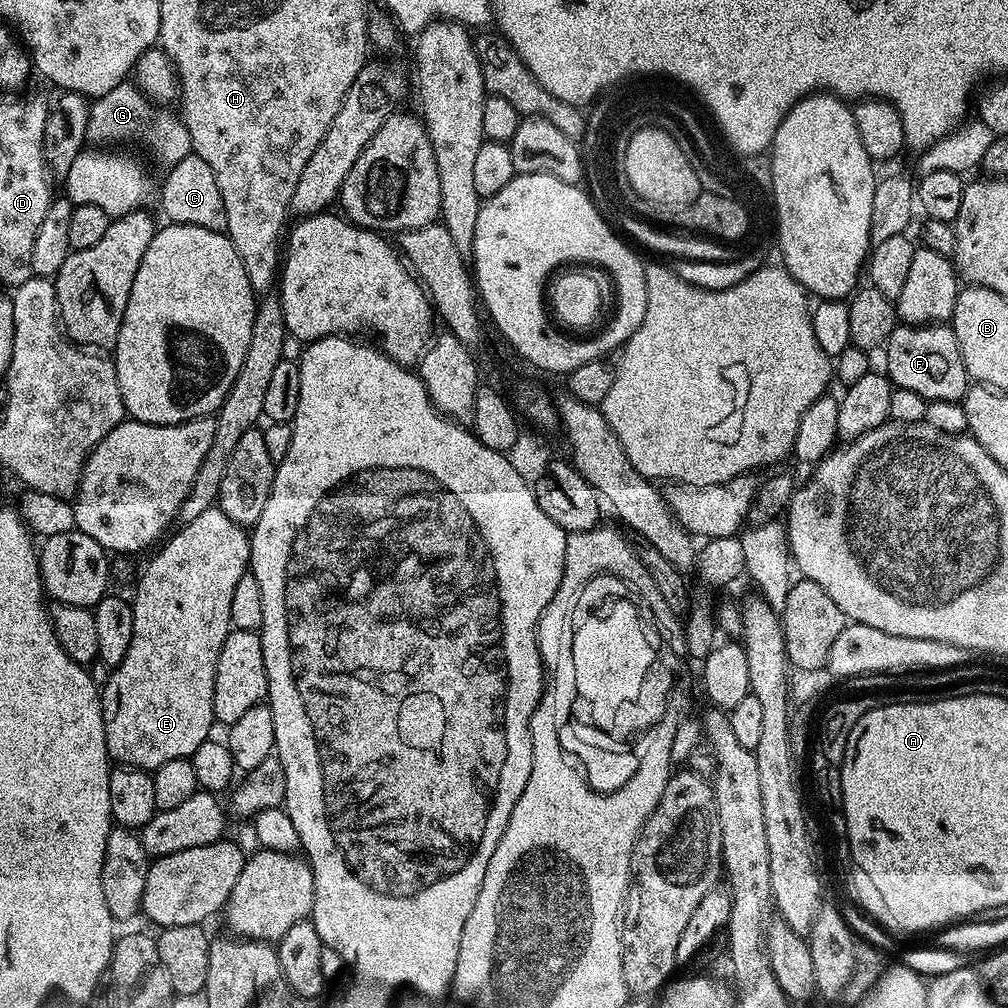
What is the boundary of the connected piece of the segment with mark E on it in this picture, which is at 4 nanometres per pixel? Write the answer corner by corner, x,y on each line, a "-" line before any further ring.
218,506
202,510
202,514
198,514
198,518
194,518
194,522
177,527
163,541
163,544
164,549
145,566
144,573
141,574
140,581
136,584
136,597
131,597
130,600
134,614
134,634
130,638
130,650
126,650
126,658
122,658
118,667
111,669
108,681
102,685
100,694
109,757
117,765
145,770
154,770
174,758
192,757
194,750
198,750
198,746
202,746
202,742
213,735
214,678
218,666
218,654
226,642
228,633
233,631
232,619
230,618
230,601
234,595
234,586
238,586
238,578
242,578
242,574
249,571
252,558
252,541
245,525
226,518
226,514

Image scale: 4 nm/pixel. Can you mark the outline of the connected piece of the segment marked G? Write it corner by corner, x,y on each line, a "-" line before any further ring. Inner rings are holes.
122,82
114,90
110,90
104,96
95,97
88,109
88,140
96,146
112,146
115,140
141,140
146,147
152,148
152,156
158,163
164,166
176,164
180,159
193,153
190,134
186,130
183,119
179,115
171,116
160,106
153,106
145,94
135,83

